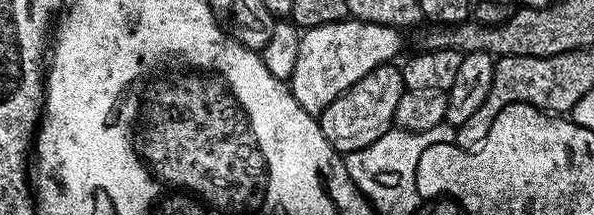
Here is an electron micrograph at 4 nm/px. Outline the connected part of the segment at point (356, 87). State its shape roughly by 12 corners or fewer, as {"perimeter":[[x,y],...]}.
{"perimeter":[[400,66],[374,68],[318,115],[341,155],[393,129]]}

